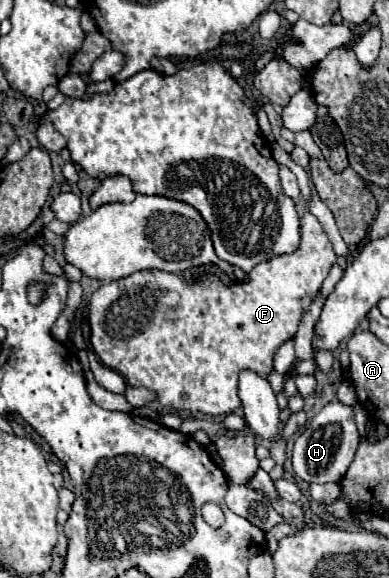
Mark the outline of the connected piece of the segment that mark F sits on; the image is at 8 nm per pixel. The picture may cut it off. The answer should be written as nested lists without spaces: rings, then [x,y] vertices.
[[[271,144],[273,158],[277,164],[289,168],[299,182],[301,188],[301,202],[299,202],[299,216],[301,216],[301,246],[293,254],[275,256],[269,262],[257,264],[245,280],[223,284],[217,274],[203,272],[193,276],[193,280],[163,272],[163,270],[141,270],[127,278],[101,284],[91,296],[91,344],[95,354],[101,362],[119,372],[129,386],[143,386],[155,392],[157,400],[175,410],[189,410],[201,412],[207,416],[223,416],[231,414],[241,406],[237,394],[239,372],[253,370],[259,376],[267,378],[273,370],[273,356],[275,350],[291,340],[299,328],[299,316],[307,310],[307,304],[315,300],[323,280],[327,278],[331,266],[337,262],[337,254],[331,248],[331,242],[319,224],[319,220],[309,212],[311,200],[311,186],[307,172],[297,166],[291,156],[277,144]]]

